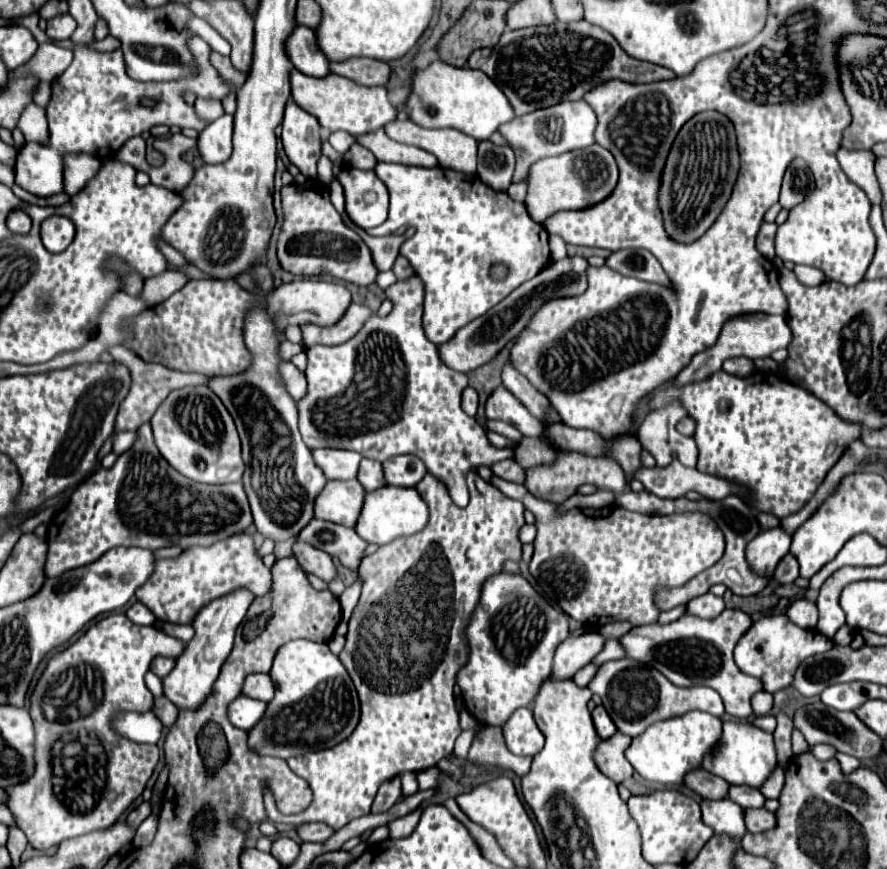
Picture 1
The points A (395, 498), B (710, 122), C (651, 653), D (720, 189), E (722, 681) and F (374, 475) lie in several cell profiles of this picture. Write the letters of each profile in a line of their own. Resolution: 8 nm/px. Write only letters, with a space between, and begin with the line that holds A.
A
B D
C E
F

